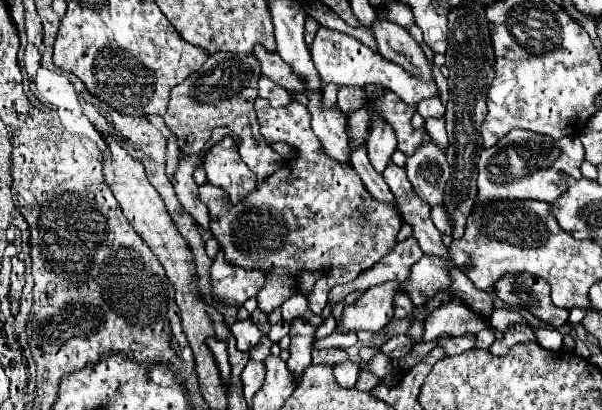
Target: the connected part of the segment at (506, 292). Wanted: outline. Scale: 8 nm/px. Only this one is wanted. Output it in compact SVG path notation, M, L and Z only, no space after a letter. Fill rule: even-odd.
M527 274L503 276L495 284L495 294L509 306L525 308L539 320L547 322L553 328L559 328L567 322L569 310L557 308L549 296L549 284Z

